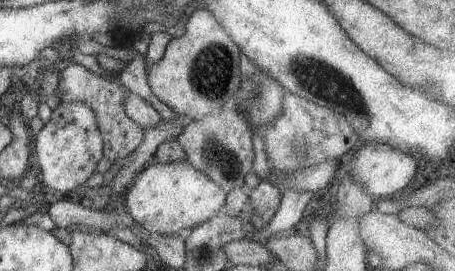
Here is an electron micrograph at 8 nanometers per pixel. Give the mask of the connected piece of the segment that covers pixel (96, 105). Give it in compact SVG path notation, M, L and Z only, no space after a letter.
M74 63L62 67L60 79L57 81L57 89L54 91L59 96L58 104L82 101L94 111L96 126L103 143L102 155L105 159L113 163L118 159L126 158L138 147L138 143L142 140L143 129L124 113L122 101L124 101L126 90L116 80L99 77L82 65Z

